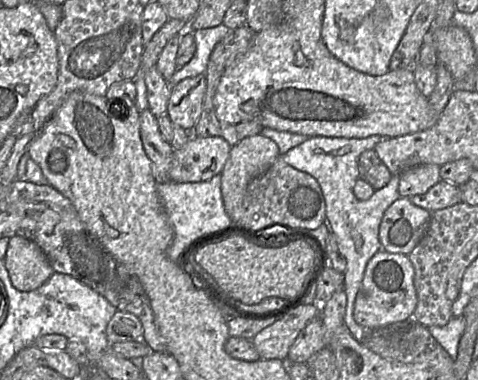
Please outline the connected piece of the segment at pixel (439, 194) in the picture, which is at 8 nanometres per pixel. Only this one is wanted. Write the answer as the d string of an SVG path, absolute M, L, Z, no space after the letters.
M441 180L425 194L410 197L410 201L418 207L435 212L462 202L461 187Z

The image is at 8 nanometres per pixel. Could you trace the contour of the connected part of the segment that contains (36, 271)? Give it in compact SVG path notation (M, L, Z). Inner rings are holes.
M23 236L10 238L4 261L13 285L22 292L39 288L55 271L40 246Z

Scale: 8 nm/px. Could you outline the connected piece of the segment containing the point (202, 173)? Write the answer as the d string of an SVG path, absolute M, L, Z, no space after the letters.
M190 135L188 142L180 149L174 150L170 180L177 183L204 182L217 174L221 174L229 158L232 146L223 138L194 137Z

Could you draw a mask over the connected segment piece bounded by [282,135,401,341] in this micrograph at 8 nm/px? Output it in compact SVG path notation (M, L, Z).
M380 135L365 138L314 136L309 137L282 156L288 165L311 175L320 185L325 199L326 223L330 231L337 237L339 251L347 263L343 273L343 289L347 295L344 325L358 341L363 341L369 332L354 320L356 295L361 288L369 260L382 249L379 227L385 211L401 197L399 194L400 175L393 175L385 187L375 190L372 197L366 201L358 200L353 193L353 188L359 179L358 159L360 155L374 149L384 138L392 137Z

